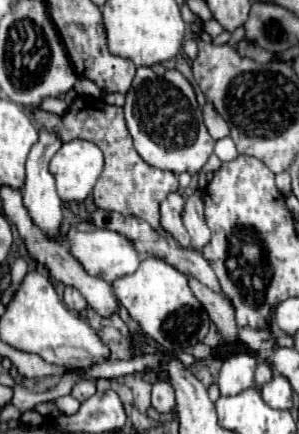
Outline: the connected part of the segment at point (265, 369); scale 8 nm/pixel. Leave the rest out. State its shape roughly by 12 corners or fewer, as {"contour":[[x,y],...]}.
{"contour":[[261,362],[255,370],[255,388],[273,376],[273,368]]}

